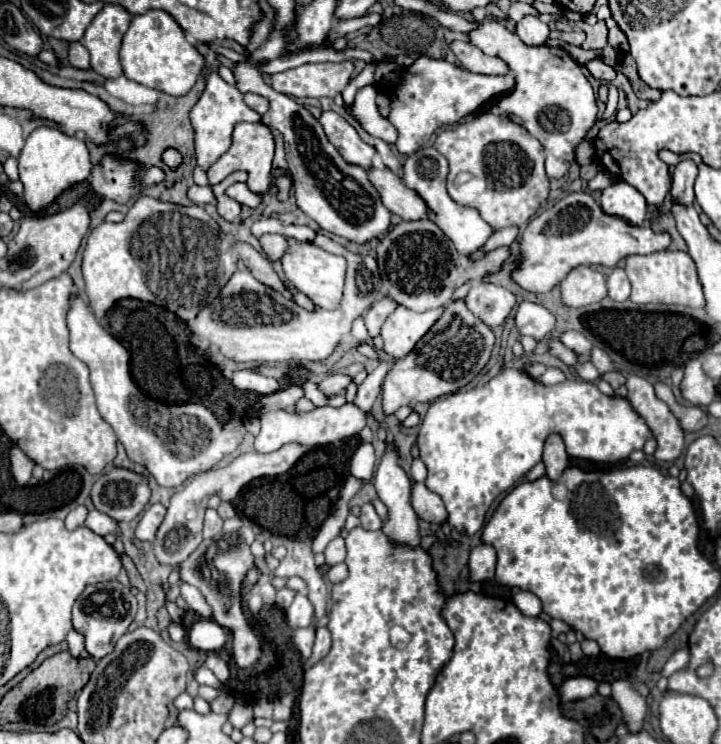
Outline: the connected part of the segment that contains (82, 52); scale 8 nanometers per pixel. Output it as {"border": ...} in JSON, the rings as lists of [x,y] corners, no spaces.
{"border":[[[79,41],[69,45],[69,63],[77,69],[91,69],[89,65],[89,51]]]}

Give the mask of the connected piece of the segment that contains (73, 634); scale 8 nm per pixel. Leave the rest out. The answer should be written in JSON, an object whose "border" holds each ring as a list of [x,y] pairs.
{"border":[[[75,629],[69,631],[69,635],[67,635],[67,643],[69,643],[69,653],[71,653],[73,657],[79,657],[79,653],[85,649],[85,645],[83,645],[83,635],[77,633]]]}

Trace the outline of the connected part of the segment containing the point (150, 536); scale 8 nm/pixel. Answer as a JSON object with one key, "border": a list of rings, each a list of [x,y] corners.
{"border":[[[151,505],[145,515],[141,517],[137,529],[135,529],[135,537],[139,541],[153,541],[155,539],[155,533],[163,521],[163,515],[165,515],[165,507],[163,505]]]}

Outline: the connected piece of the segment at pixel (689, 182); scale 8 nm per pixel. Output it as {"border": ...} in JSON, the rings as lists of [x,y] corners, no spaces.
{"border":[[[691,159],[677,163],[673,171],[673,189],[671,189],[671,195],[675,201],[681,201],[681,203],[695,201],[695,195],[693,195],[695,177],[697,177],[697,165]]]}

